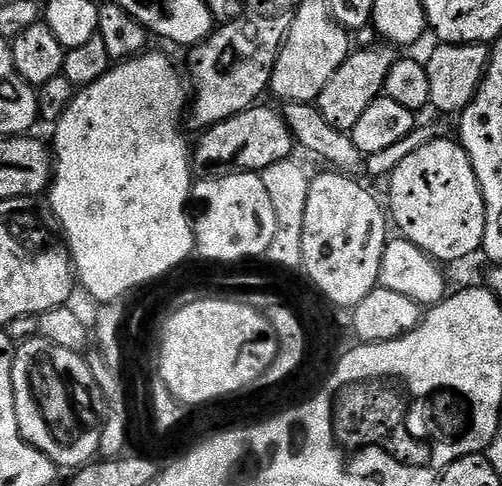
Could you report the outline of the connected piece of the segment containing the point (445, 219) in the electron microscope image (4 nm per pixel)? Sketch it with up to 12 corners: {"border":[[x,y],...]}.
{"border":[[462,143],[389,175],[389,216],[436,262],[478,253],[483,191]]}

